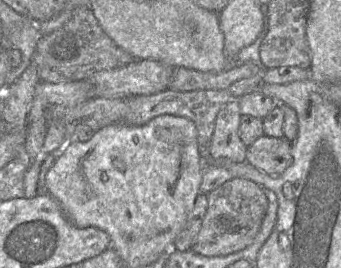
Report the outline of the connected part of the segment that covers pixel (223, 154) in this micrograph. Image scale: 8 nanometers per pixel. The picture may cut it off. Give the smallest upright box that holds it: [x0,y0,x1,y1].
[210,100,246,163]

